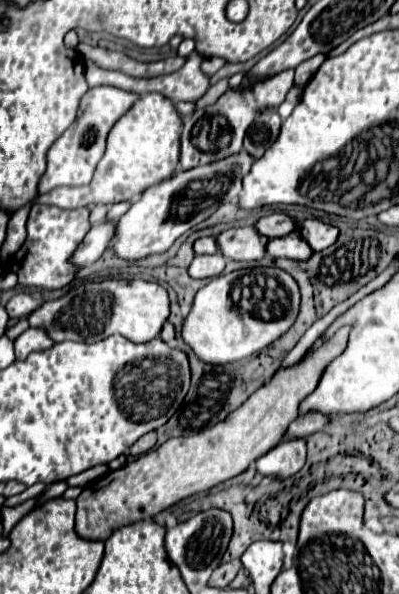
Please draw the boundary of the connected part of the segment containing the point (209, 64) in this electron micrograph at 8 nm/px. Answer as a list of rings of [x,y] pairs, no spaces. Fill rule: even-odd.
[[[204,58],[204,60],[202,60],[202,70],[204,70],[206,74],[216,74],[224,64],[226,64],[224,58]]]

